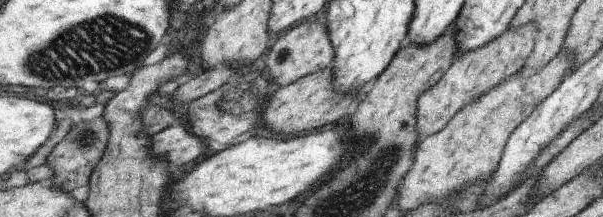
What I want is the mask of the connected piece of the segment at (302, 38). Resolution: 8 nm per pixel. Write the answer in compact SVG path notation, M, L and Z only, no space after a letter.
M317 18L299 24L275 38L268 52L266 74L279 87L291 85L299 78L331 68L336 58L336 47L332 42L327 20Z

